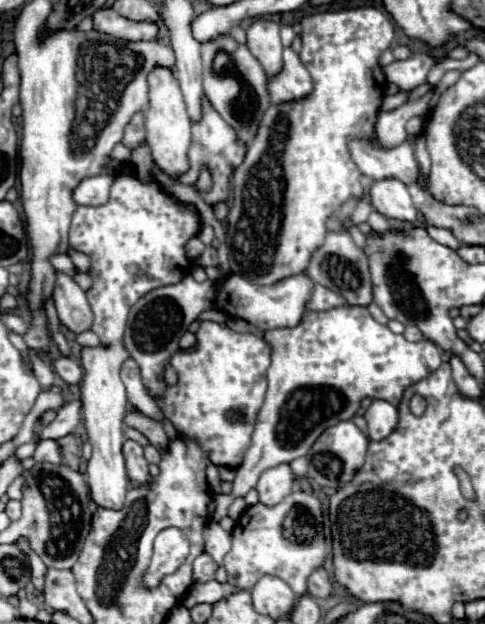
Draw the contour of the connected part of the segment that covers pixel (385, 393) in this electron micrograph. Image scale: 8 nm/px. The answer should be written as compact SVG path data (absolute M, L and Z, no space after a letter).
M337 306L325 312L309 310L303 314L303 320L297 326L265 332L265 342L271 346L271 366L267 370L269 390L265 396L265 404L255 422L253 444L247 450L243 464L237 468L233 492L215 494L211 500L213 520L221 520L223 516L227 516L229 504L237 496L245 496L249 490L253 490L263 470L279 464L289 464L295 458L305 456L323 430L341 420L351 420L365 396L383 398L391 404L397 404L407 386L423 380L427 374L435 372L443 362L441 348L437 348L437 344L433 344L431 340L415 344L407 342L403 336L393 334L385 324L375 322L369 310L363 306Z

